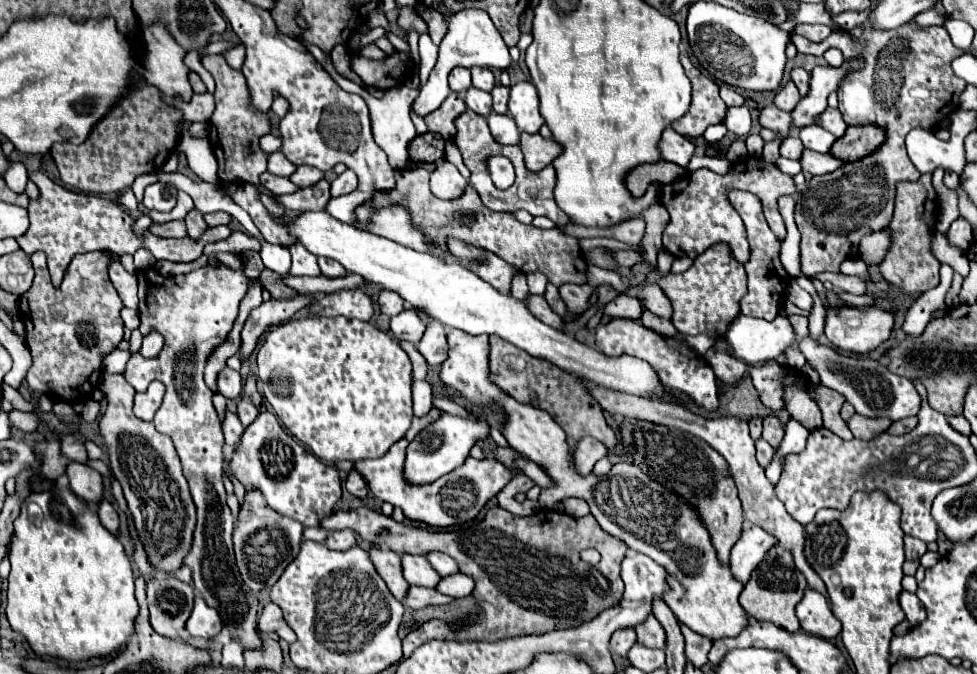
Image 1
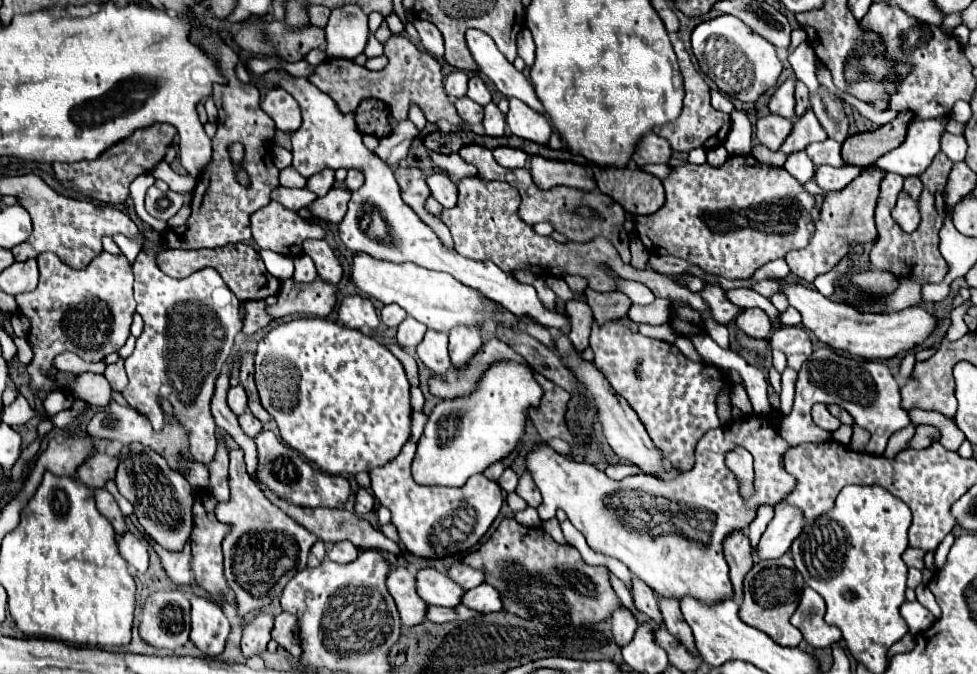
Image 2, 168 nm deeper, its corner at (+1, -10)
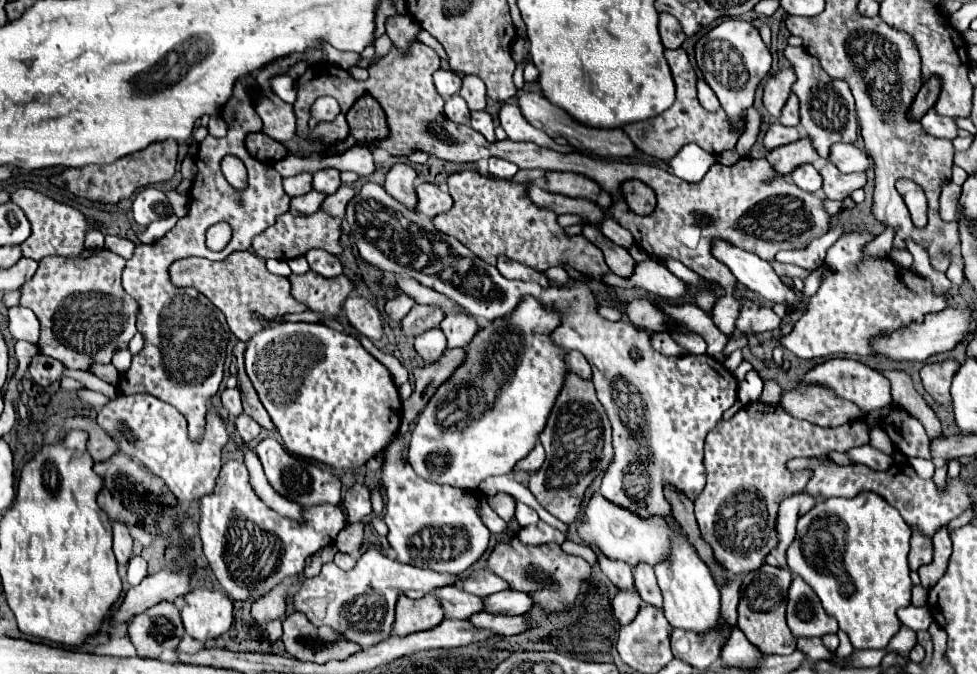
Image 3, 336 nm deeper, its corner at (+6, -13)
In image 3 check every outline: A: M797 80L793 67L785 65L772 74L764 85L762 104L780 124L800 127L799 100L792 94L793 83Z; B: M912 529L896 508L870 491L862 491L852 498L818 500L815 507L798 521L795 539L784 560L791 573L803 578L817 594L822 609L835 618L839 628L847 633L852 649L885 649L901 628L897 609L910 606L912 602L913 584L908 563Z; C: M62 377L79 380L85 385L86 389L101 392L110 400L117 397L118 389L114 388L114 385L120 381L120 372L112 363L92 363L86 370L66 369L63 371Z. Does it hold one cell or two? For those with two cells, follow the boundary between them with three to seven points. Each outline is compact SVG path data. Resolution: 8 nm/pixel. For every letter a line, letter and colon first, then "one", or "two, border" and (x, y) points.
A: two, border (791, 94), (784, 103), (778, 119)
B: one
C: two, border (85, 370), (99, 377), (113, 385)

